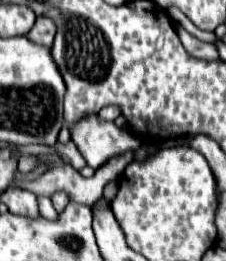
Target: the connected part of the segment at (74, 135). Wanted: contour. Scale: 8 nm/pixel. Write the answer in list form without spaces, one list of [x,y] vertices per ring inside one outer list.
[[[89,116],[81,124],[71,124],[71,140],[87,160],[91,168],[103,166],[111,156],[139,148],[141,142],[123,128],[117,128],[113,122],[99,120],[99,116]]]

